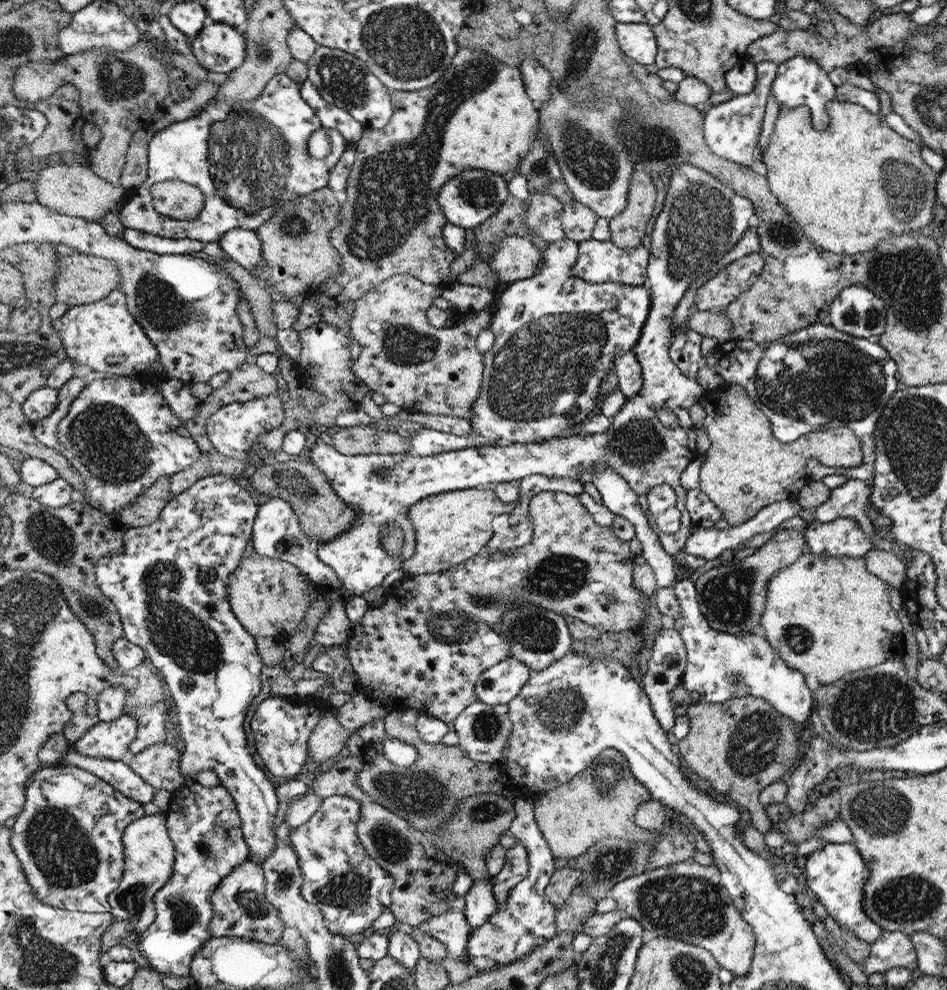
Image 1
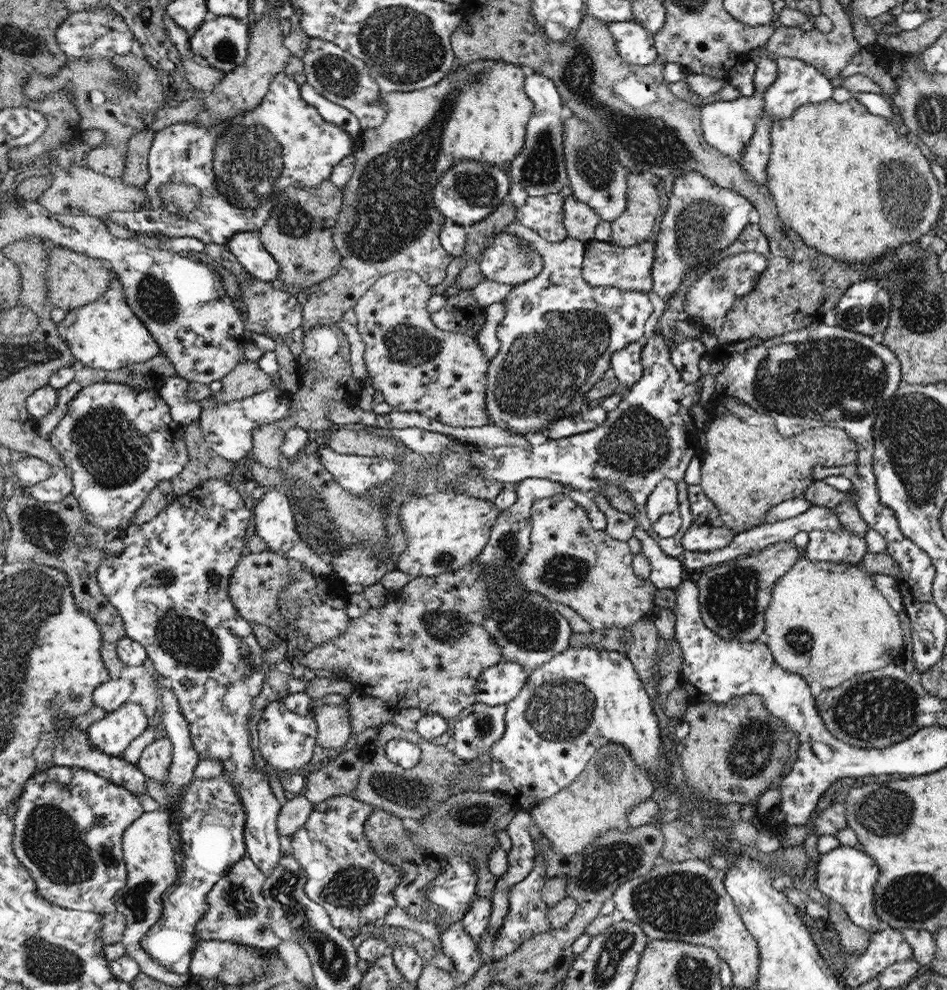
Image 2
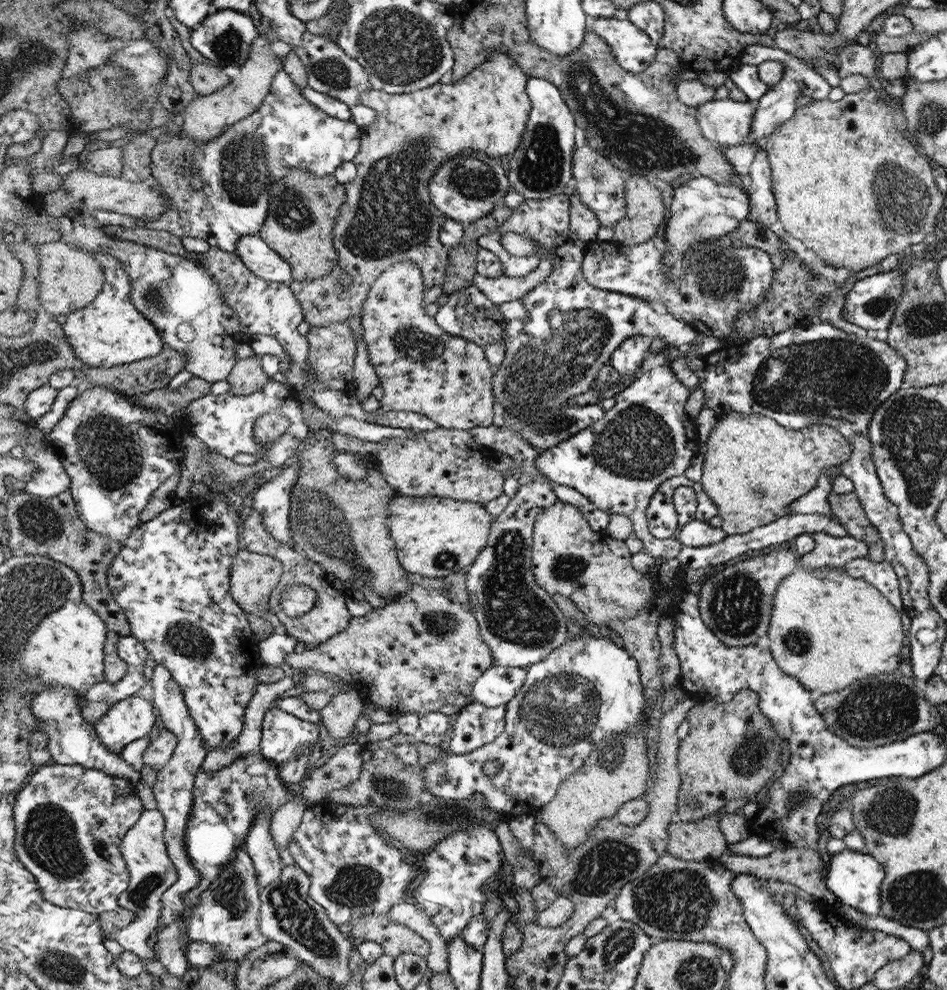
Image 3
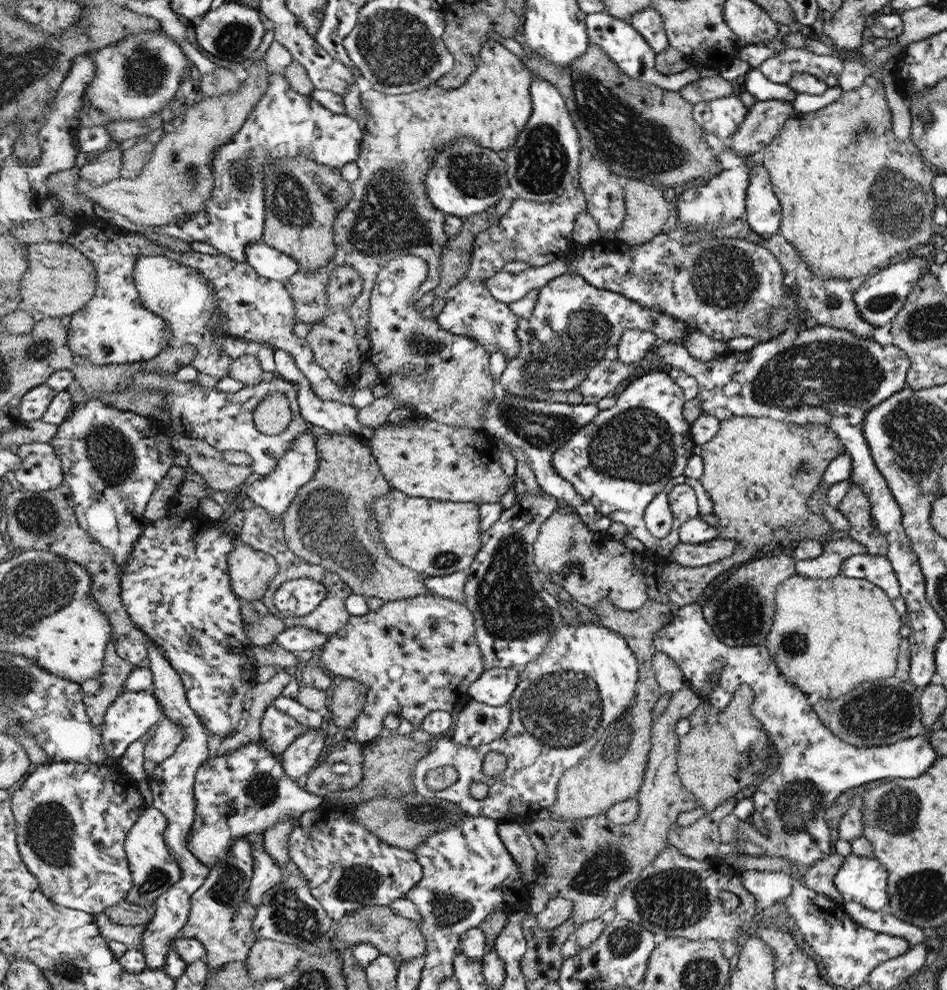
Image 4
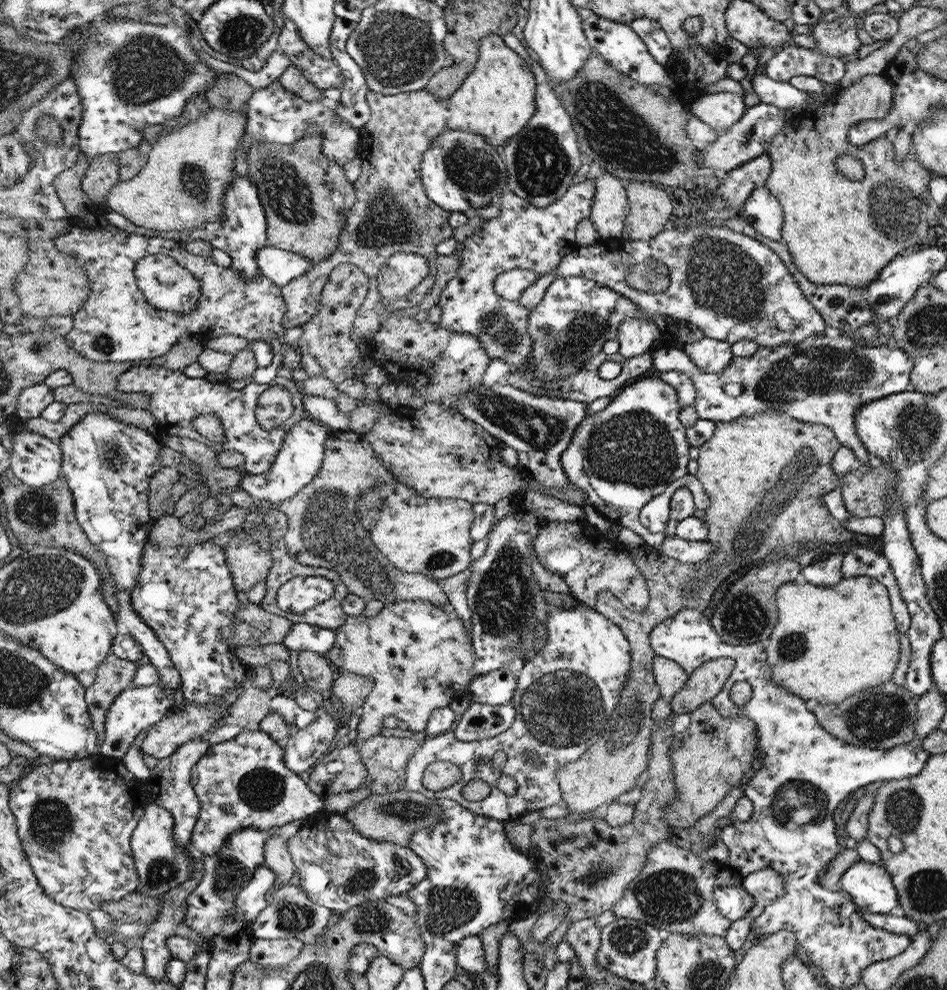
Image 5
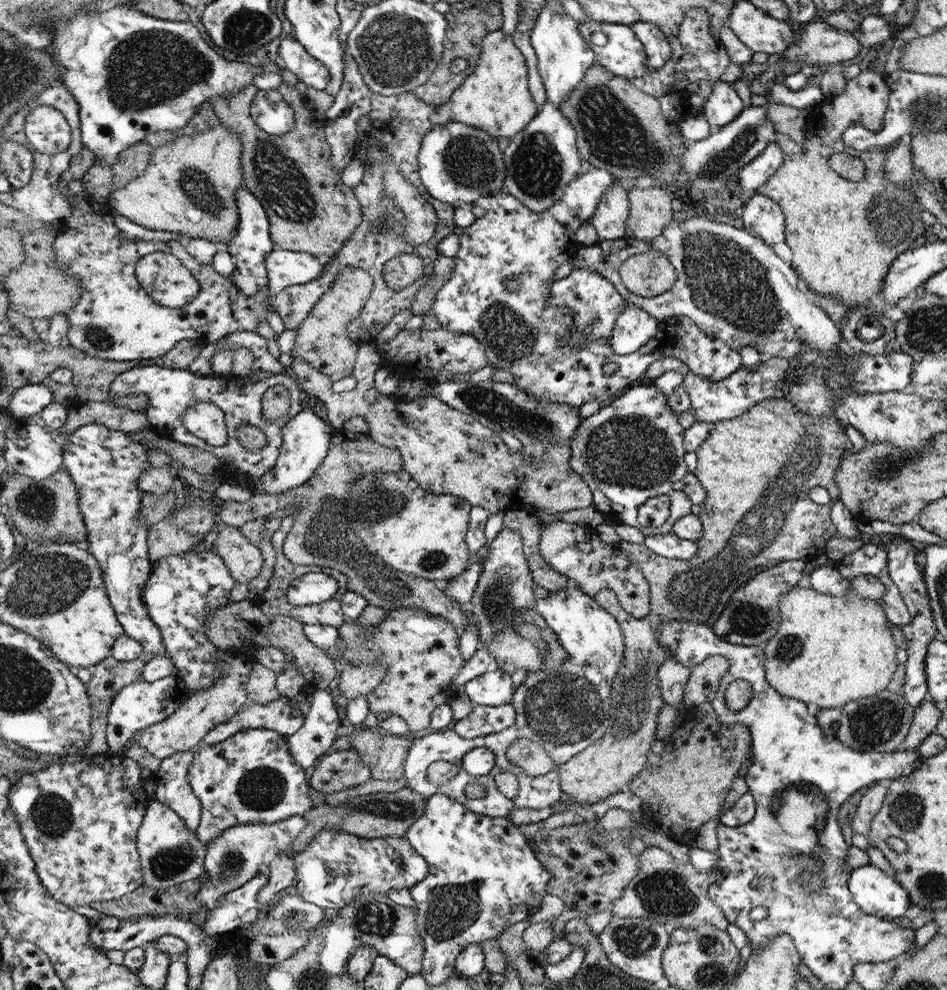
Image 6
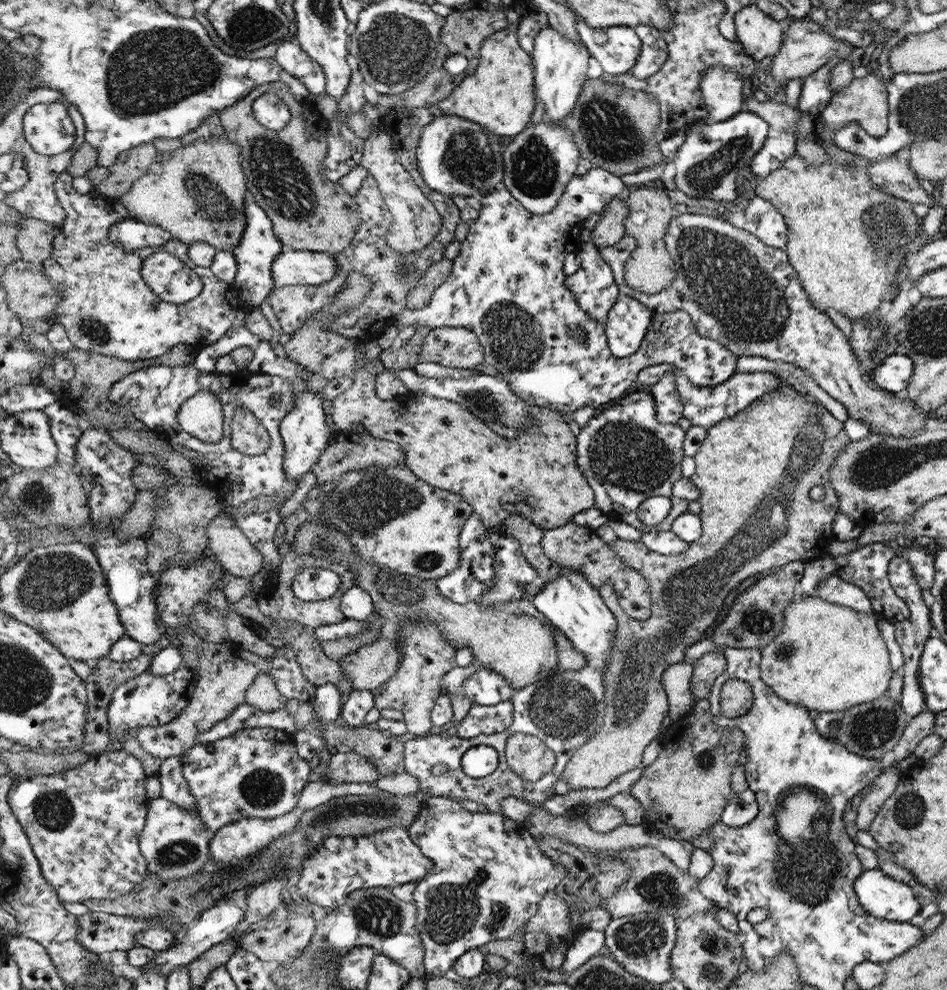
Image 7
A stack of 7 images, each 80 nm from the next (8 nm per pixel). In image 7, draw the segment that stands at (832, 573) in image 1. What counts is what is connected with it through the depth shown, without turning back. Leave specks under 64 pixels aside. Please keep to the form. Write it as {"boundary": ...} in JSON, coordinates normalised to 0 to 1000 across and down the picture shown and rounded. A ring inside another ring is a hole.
{"boundary":[[[843,602],[832,609],[830,632],[805,659],[805,687],[818,700],[836,711],[849,712],[866,719],[887,719],[905,711],[933,703],[940,689],[940,661],[938,652],[926,634],[930,623],[904,618],[868,603]]]}

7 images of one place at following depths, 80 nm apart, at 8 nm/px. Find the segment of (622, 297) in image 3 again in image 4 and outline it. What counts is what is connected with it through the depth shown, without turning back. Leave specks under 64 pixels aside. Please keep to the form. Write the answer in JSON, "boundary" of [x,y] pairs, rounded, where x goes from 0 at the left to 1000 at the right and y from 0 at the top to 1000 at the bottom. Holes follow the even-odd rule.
{"boundary":[[[608,276],[588,279],[569,292],[562,320],[547,325],[552,355],[535,365],[528,388],[539,400],[565,404],[578,403],[577,394],[606,395],[664,331],[683,333],[697,344],[716,347],[722,347],[732,333],[720,322],[682,311],[655,296],[629,291]]]}

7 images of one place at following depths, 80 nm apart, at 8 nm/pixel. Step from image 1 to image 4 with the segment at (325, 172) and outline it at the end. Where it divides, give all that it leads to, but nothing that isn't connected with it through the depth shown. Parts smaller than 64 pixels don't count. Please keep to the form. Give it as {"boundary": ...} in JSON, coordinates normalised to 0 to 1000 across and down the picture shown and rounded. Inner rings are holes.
{"boundary":[[[299,74],[287,75],[284,82],[285,88],[260,119],[253,133],[245,137],[243,145],[237,145],[227,154],[224,164],[227,190],[222,194],[224,202],[220,202],[220,216],[203,216],[196,224],[190,222],[166,229],[144,226],[133,218],[105,207],[100,208],[101,218],[141,235],[161,233],[185,238],[196,244],[216,244],[248,264],[261,266],[260,251],[277,242],[281,230],[280,166],[318,156],[332,158],[338,166],[358,171],[364,166],[374,165],[382,156],[385,133],[383,125],[374,119],[351,114],[332,98],[325,99],[307,91]]]}

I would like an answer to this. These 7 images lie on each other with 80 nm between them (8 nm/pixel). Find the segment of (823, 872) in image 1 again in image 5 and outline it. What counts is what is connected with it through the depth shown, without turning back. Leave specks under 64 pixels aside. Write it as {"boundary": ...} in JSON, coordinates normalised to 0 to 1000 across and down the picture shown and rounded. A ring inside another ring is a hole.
{"boundary":[[[913,869],[902,871],[887,886],[888,899],[894,901],[902,910],[904,916],[918,919],[922,922],[938,923],[947,922],[949,915],[949,900],[944,895],[941,882],[931,874],[918,872]]]}

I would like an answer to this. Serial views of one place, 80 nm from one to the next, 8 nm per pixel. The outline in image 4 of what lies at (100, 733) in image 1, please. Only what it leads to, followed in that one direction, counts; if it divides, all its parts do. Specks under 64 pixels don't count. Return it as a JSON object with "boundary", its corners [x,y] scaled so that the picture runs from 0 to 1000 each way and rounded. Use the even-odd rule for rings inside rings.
{"boundary":[[[132,699],[126,707],[120,710],[113,719],[113,726],[108,733],[110,742],[110,752],[115,763],[128,767],[134,762],[134,758],[145,747],[155,746],[162,741],[162,736],[171,725],[174,717],[169,705],[165,704],[164,699],[154,701],[154,699]]]}

